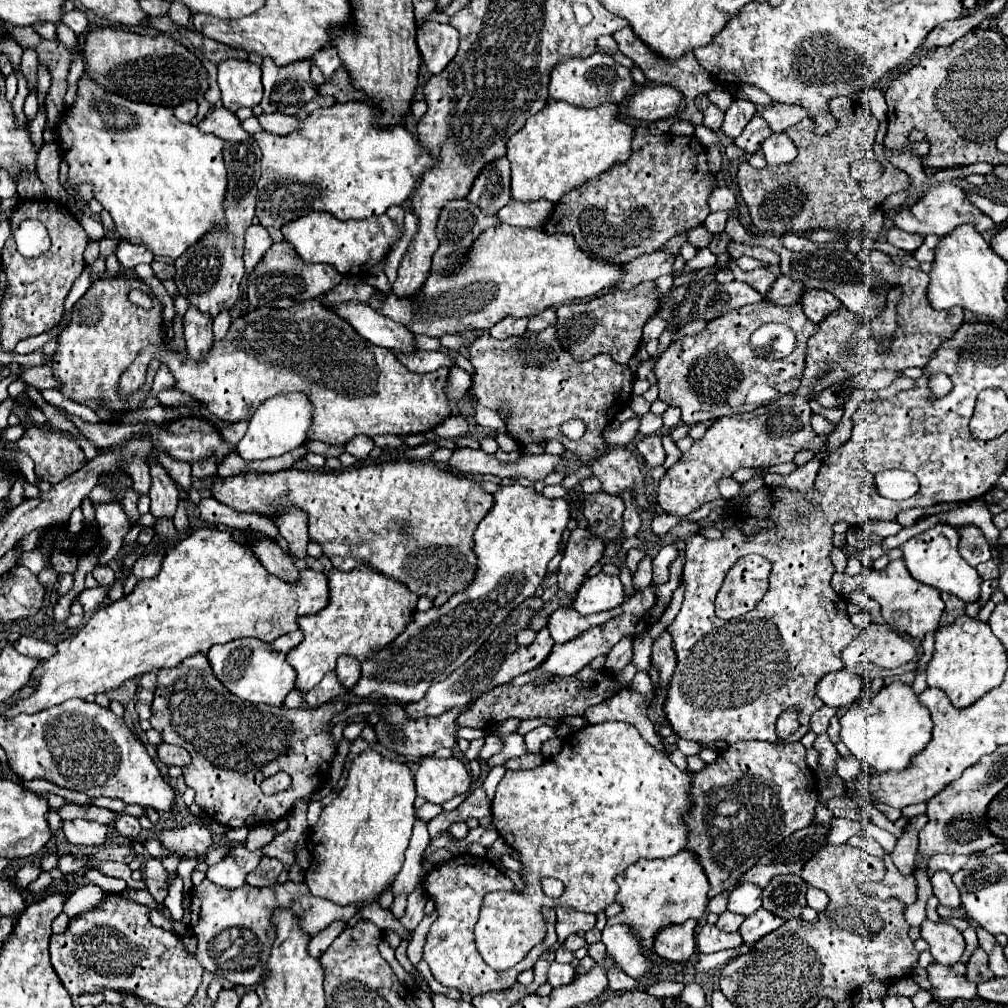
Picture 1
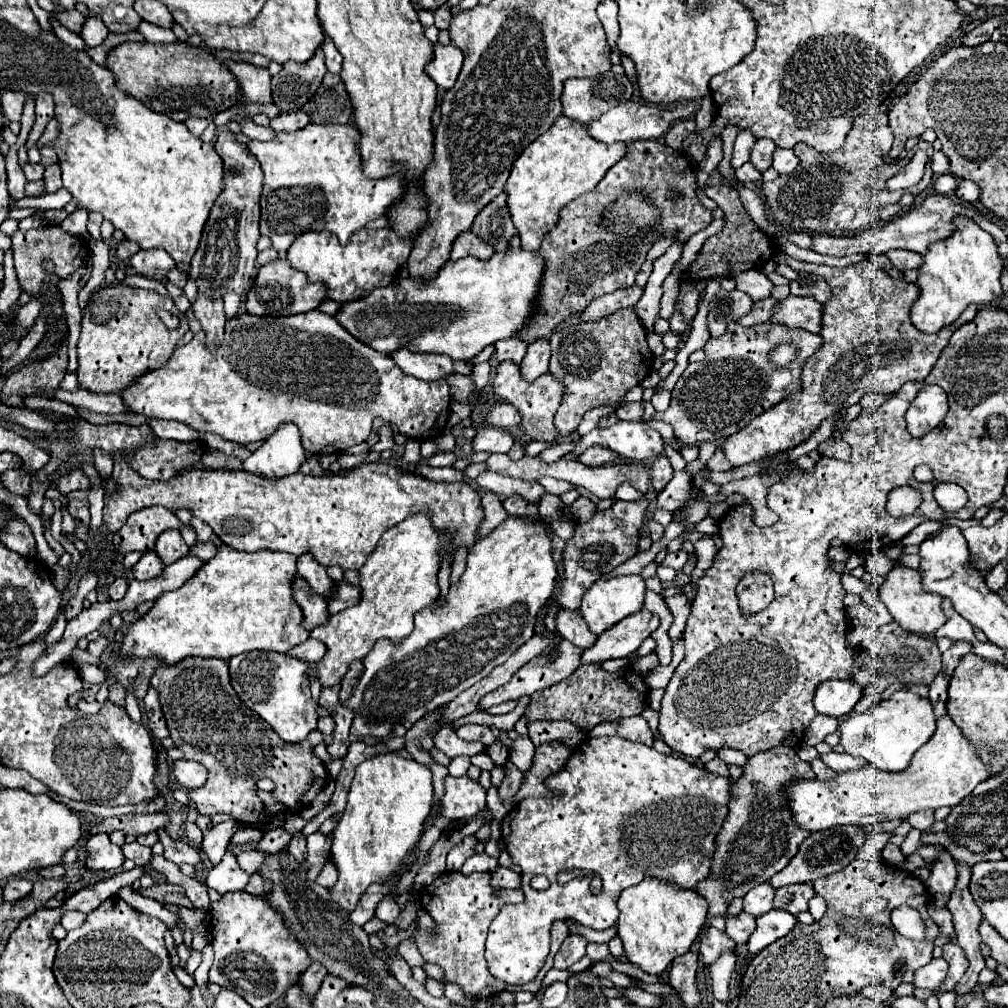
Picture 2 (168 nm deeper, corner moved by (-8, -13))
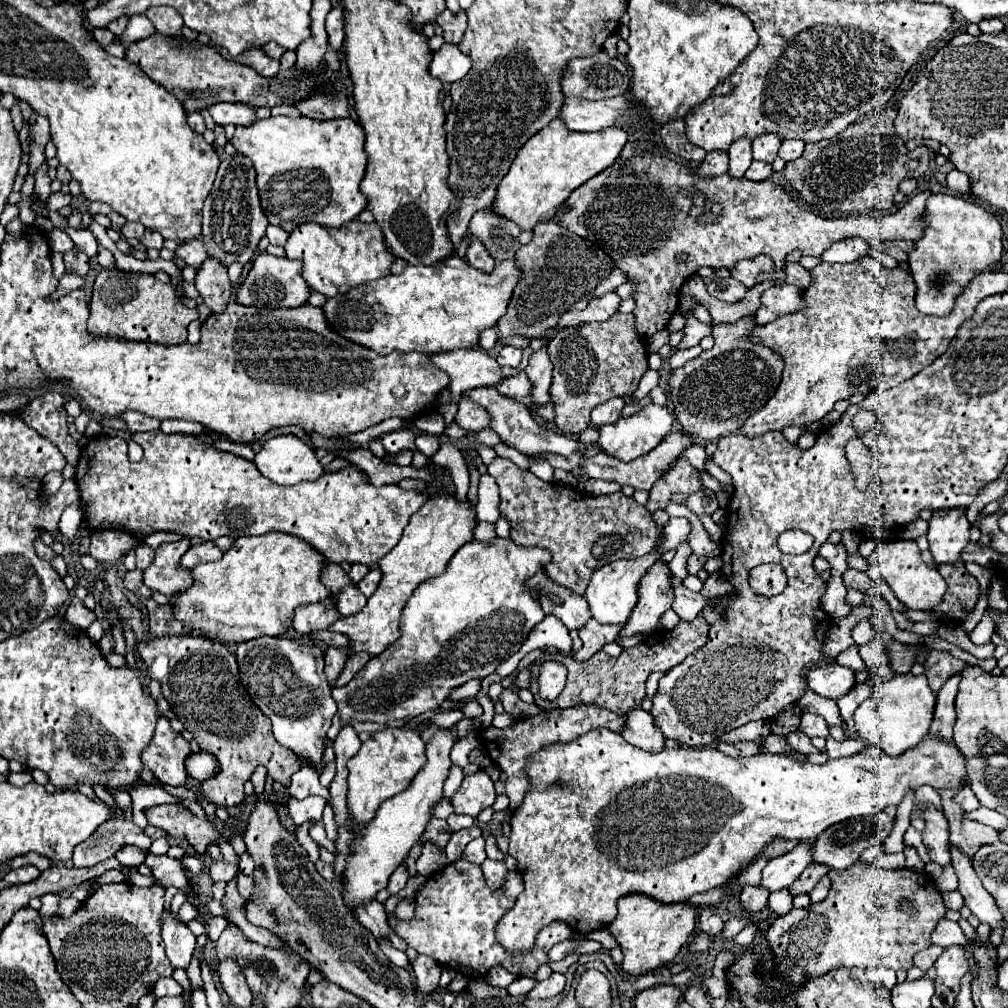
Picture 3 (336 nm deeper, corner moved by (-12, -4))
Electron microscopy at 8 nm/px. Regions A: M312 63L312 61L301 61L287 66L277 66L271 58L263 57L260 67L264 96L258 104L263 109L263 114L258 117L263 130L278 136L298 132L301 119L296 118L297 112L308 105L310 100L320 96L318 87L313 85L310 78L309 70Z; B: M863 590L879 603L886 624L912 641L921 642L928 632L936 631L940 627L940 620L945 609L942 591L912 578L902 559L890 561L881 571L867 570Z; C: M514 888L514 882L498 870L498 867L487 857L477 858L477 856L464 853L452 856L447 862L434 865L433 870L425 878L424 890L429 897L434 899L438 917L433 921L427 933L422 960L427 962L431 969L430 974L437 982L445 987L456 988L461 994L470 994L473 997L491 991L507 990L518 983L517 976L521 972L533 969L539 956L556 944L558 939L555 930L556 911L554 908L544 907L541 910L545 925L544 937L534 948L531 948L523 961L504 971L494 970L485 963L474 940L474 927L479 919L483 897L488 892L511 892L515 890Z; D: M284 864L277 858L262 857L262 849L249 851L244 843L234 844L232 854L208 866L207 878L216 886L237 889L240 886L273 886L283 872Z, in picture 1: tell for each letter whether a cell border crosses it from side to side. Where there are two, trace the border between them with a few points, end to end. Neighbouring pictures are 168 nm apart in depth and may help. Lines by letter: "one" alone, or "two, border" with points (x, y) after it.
A: two, border (263, 113), (280, 112), (295, 115)
B: one
C: one
D: two, border (261, 856), (258, 864), (246, 876), (246, 882)

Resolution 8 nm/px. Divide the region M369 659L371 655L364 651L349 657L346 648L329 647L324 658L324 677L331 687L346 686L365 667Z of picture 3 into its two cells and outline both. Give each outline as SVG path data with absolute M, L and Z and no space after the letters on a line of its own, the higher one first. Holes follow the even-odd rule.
M328 648L324 658L324 677L326 677L330 686L339 678L348 657L349 654L346 648Z
M364 651L358 652L358 654L352 654L351 657L348 657L347 663L345 663L345 667L339 678L337 678L331 687L346 686L365 667L369 659L371 659L371 655L364 653Z

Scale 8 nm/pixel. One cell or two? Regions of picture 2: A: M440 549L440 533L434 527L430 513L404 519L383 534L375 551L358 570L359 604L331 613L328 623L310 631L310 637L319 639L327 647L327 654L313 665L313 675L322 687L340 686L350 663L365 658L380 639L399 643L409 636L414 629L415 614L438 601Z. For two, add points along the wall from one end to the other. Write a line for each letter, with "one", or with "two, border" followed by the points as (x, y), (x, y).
A: one

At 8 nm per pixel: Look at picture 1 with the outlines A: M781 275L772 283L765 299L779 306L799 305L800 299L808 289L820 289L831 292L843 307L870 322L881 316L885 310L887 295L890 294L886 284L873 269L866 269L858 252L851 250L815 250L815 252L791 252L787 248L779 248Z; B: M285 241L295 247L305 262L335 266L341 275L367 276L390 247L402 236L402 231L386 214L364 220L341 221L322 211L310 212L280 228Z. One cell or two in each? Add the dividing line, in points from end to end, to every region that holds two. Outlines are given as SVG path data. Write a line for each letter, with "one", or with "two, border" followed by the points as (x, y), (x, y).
A: two, border (781, 274), (783, 273), (788, 277), (801, 281), (808, 288)
B: one

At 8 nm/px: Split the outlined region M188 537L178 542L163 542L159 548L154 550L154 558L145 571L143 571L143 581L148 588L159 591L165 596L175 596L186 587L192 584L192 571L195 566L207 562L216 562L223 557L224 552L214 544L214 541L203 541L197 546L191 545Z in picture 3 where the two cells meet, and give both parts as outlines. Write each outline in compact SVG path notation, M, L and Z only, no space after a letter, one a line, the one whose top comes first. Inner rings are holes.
M185 537L178 542L163 542L154 550L151 565L143 571L143 581L151 591L172 597L192 584L192 571L180 567L181 557L190 548L189 541Z
M203 541L197 546L191 545L180 559L180 567L193 571L195 566L207 562L216 562L223 557L224 552L214 544L214 541Z

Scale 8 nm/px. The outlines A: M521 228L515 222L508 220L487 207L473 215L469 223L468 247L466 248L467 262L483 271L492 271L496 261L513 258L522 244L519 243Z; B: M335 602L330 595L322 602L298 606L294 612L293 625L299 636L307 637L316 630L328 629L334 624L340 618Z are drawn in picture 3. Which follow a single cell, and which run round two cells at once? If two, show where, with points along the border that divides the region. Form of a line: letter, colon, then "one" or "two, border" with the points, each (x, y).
A: two, border (469, 235), (473, 234), (496, 260)
B: one

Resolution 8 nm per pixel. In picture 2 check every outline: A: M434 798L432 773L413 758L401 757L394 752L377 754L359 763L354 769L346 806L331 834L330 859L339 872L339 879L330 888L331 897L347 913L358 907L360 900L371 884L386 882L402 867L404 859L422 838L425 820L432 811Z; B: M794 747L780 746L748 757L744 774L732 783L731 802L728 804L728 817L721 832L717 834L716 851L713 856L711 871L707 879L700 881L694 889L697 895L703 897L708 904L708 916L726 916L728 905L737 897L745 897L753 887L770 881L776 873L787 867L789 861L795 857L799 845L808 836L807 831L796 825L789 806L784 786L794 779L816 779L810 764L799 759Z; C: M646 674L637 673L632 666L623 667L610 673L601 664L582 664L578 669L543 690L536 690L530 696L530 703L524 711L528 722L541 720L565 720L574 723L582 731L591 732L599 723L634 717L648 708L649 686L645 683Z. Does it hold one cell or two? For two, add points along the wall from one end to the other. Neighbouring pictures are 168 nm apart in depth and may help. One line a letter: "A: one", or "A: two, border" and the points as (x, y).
A: one
B: one
C: one

